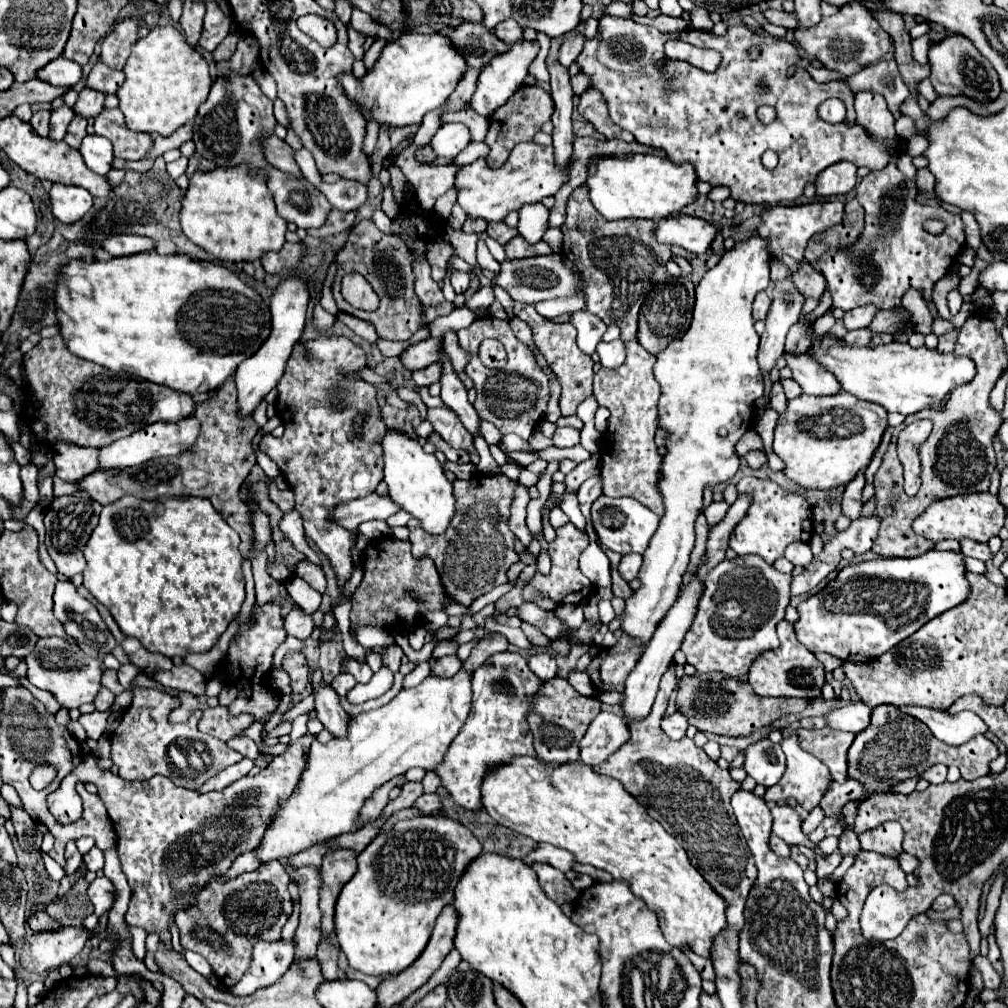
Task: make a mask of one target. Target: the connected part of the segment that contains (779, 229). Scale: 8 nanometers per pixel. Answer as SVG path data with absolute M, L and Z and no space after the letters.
M824 201L824 203L806 203L806 205L792 205L792 207L784 207L784 205L774 205L768 207L760 213L762 223L758 225L758 235L762 239L768 241L768 251L772 257L782 257L782 255L790 255L794 259L802 259L804 257L804 249L806 243L810 241L812 235L840 223L844 213L844 203L842 201Z

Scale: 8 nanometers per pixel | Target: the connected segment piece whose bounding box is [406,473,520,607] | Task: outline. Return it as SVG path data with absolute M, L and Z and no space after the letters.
M482 473L468 481L454 481L456 515L450 527L442 535L428 535L416 519L410 519L406 527L410 529L410 543L414 559L432 559L438 575L442 579L448 599L468 607L474 599L488 593L490 589L504 585L508 581L508 569L520 561L514 553L514 533L508 527L510 503L516 489L516 481L506 475L486 477Z

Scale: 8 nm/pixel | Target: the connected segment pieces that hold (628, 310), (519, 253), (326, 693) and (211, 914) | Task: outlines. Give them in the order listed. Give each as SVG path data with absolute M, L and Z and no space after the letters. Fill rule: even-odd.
M586 185L574 189L566 203L566 221L560 227L564 233L562 255L578 267L586 283L586 309L598 315L606 325L618 325L622 341L636 339L638 311L646 293L660 281L668 279L666 261L672 253L670 247L654 239L654 227L656 223L648 219L604 219L590 203Z
M516 235L512 241L506 243L506 255L510 259L522 259L522 257L538 257L538 255L548 255L552 253L552 249L542 241L536 245L526 243L526 239L522 239L522 235Z
M322 681L312 691L314 703L316 703L316 717L324 723L324 727L334 735L342 737L346 735L348 727L348 713L342 709L338 693L328 681Z
M272 861L272 863L260 865L252 873L238 875L234 881L206 885L200 891L198 899L194 899L194 907L176 913L176 925L180 929L180 943L186 949L196 951L204 959L208 959L220 983L230 989L246 973L254 943L280 939L280 931L292 913L292 899L288 893L288 883L290 883L290 877L286 873L286 867L278 861ZM198 921L208 925L208 929L212 929L216 935L220 935L224 945L228 945L228 951L214 949L210 941L194 939L196 937L194 929Z

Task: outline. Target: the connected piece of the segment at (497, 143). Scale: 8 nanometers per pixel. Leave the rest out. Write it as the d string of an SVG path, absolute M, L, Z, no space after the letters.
M522 85L508 101L506 105L502 105L498 111L494 111L494 115L490 117L490 129L486 135L486 143L490 145L490 153L486 157L486 163L492 169L498 169L506 163L510 151L514 145L522 143L522 141L532 141L534 133L540 131L540 127L550 121L554 113L554 101L550 97L548 91L544 91L542 87L534 85L534 87L526 87Z

